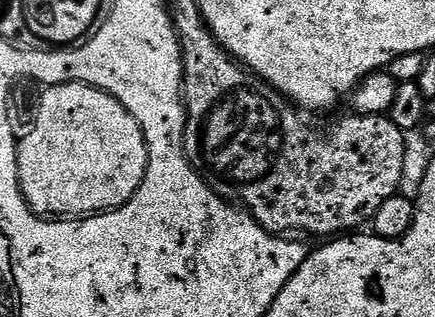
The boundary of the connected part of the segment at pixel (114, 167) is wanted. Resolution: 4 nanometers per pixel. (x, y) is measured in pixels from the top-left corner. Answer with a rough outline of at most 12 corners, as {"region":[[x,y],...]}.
{"region":[[51,86],[17,147],[30,210],[118,210],[149,171],[135,116]]}

